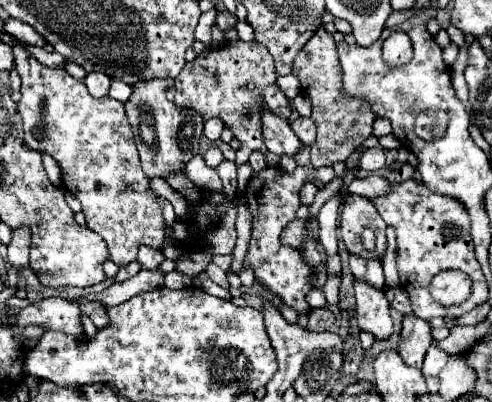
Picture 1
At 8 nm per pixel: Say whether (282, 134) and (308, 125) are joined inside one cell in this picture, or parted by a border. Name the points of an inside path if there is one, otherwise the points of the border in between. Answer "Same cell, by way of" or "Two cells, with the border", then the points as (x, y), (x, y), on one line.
Two cells, with the border (291, 123), (292, 131), (294, 131), (296, 137), (298, 137), (298, 139), (300, 139), (300, 141), (303, 144)

